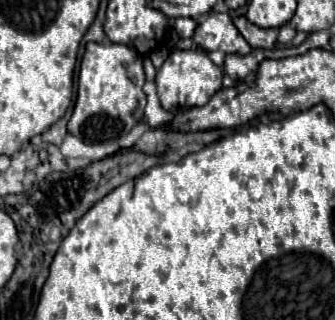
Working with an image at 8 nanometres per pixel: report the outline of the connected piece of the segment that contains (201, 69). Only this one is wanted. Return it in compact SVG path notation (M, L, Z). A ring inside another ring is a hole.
M189 49L189 51L173 51L167 61L161 65L155 77L157 85L157 95L161 101L161 107L169 113L177 113L181 109L191 109L191 107L201 107L205 105L219 89L223 81L223 71L217 67L205 51L199 49Z

